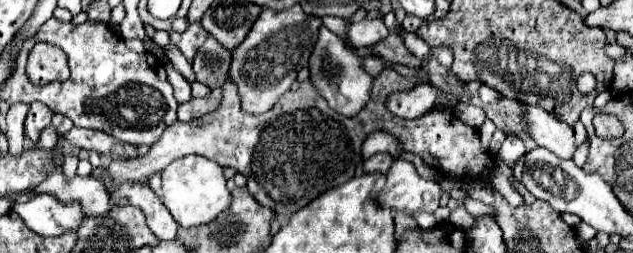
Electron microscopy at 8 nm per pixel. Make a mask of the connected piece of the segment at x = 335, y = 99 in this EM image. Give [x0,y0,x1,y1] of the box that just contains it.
[309,27,373,117]

